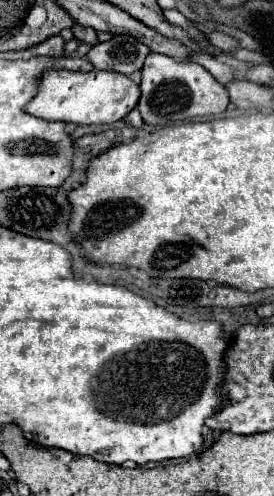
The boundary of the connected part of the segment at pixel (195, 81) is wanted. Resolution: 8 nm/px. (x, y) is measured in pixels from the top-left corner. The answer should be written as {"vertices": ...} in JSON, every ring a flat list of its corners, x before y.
{"vertices":[[150,51,142,67,140,89,142,89,142,97,138,109,146,125,172,125,190,117,216,115,216,113,224,113,228,105,226,89,202,65,186,59,178,61,170,55,162,55,154,51]]}

